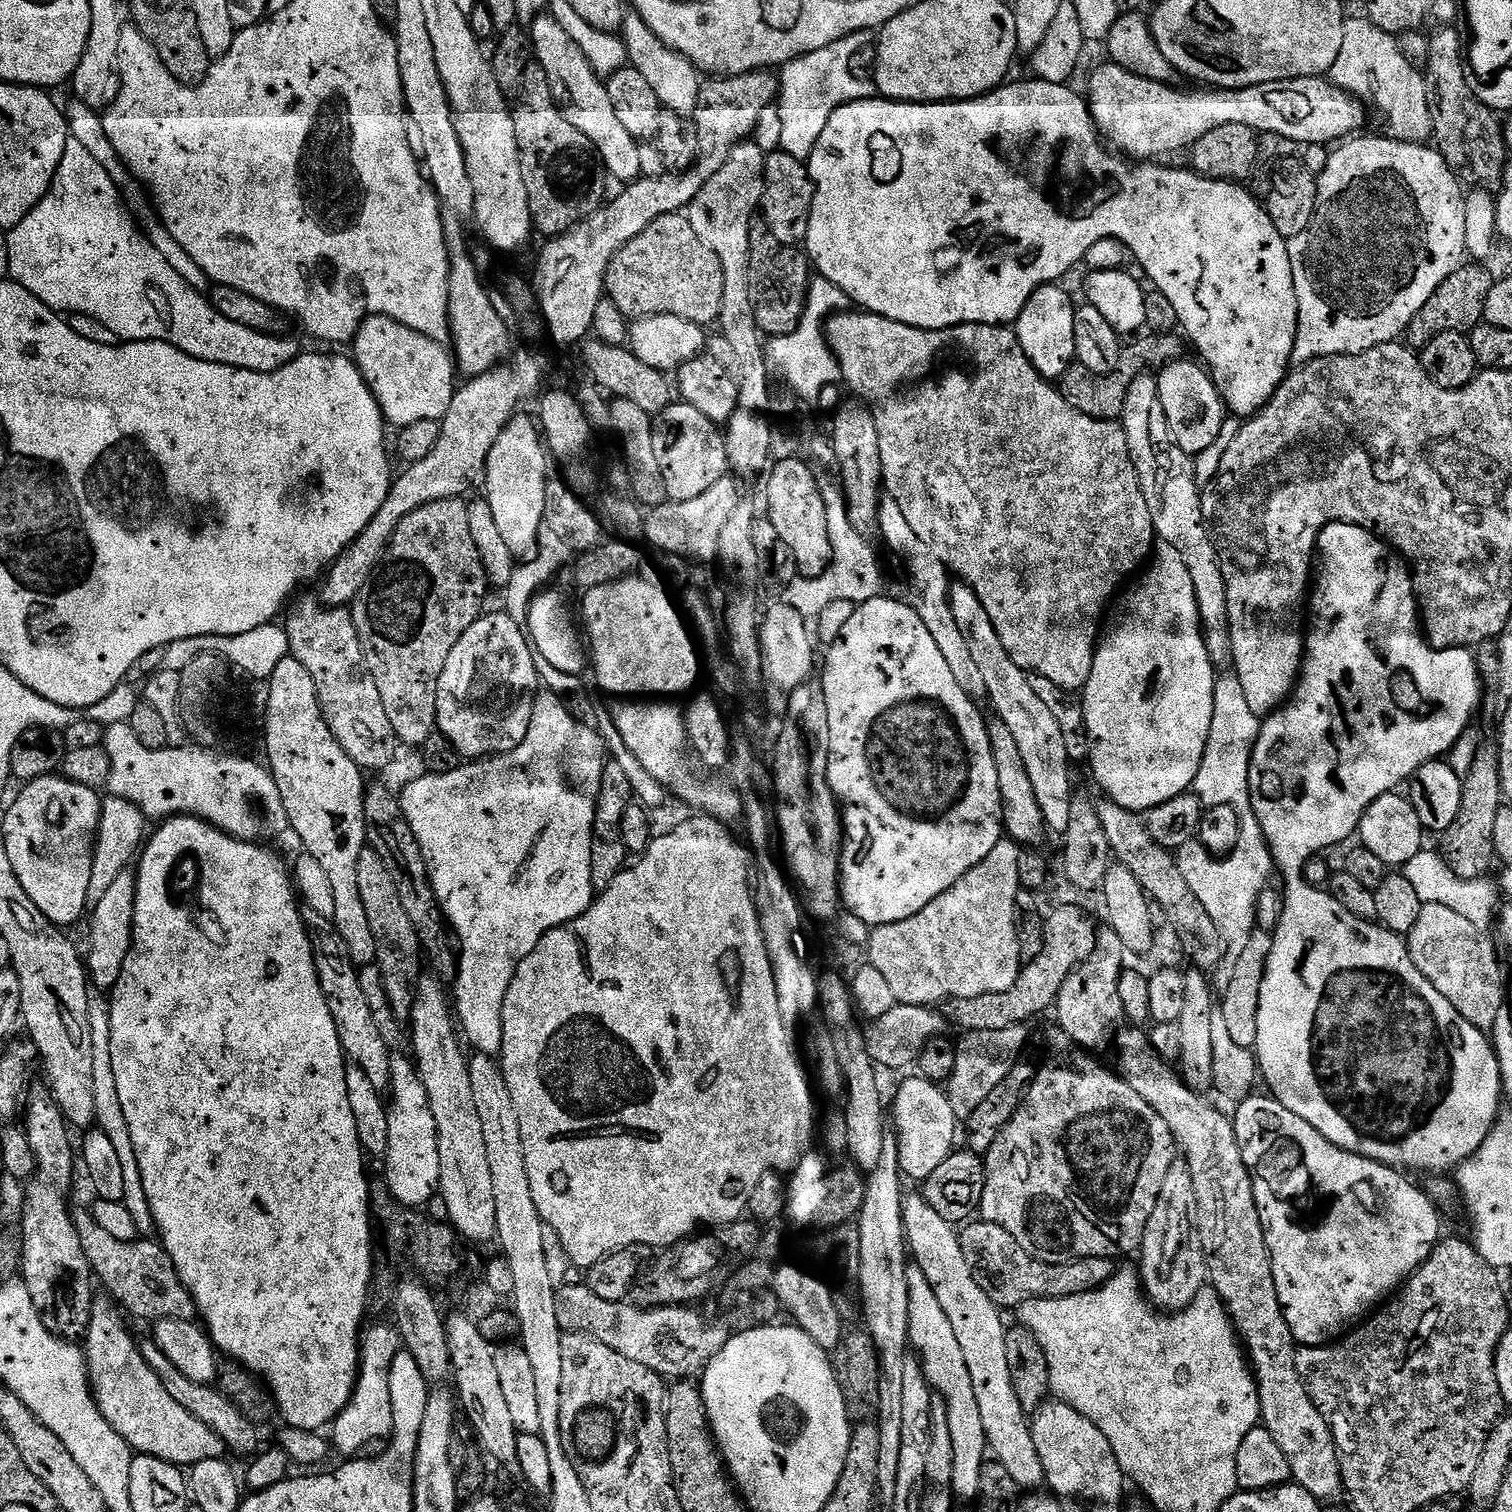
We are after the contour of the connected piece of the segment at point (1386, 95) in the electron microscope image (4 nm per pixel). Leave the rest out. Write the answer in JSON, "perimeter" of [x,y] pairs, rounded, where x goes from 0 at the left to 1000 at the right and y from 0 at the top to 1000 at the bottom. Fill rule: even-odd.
{"perimeter":[[[904,12],[890,13],[888,20],[888,33],[885,33],[882,38],[882,44],[877,48],[877,50],[880,55],[885,56],[887,60],[892,61],[894,64],[899,65],[903,69],[908,69],[911,75],[915,79],[915,82],[918,84],[917,89],[920,92],[929,93],[933,95],[940,95],[948,92],[947,76],[944,69],[942,48],[935,46],[935,44],[930,41],[926,32],[925,26],[921,22],[912,19],[907,13]]]}

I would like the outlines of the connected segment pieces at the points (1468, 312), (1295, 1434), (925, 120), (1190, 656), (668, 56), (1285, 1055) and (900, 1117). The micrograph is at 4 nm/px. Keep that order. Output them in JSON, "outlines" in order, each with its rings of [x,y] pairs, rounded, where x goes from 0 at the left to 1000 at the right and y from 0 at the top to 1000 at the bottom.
{"outlines":[[[[969,173],[948,192],[946,200],[935,208],[935,210],[931,214],[930,225],[935,231],[942,230],[951,221],[957,220],[973,220],[974,218],[981,211],[981,203],[983,197],[985,197],[985,192],[988,187],[988,183],[981,178],[982,175],[979,173]]],[[[746,679],[741,685],[740,683],[737,686],[737,690],[737,692],[741,692],[740,711],[743,712],[748,720],[753,721],[753,725],[758,726],[758,729],[763,731],[769,742],[774,745],[782,766],[787,771],[787,776],[790,776],[790,792],[792,792],[792,813],[795,819],[796,831],[799,835],[799,847],[808,858],[810,864],[812,866],[812,871],[814,872],[824,892],[827,905],[831,911],[835,944],[840,948],[840,951],[843,951],[844,956],[848,958],[848,962],[851,962],[851,967],[853,967],[854,979],[871,992],[881,992],[886,987],[887,989],[889,984],[889,976],[886,974],[886,962],[884,959],[884,954],[877,938],[874,938],[872,930],[869,930],[866,922],[864,922],[861,911],[858,911],[858,890],[851,874],[848,861],[845,861],[845,851],[843,851],[841,833],[837,824],[832,798],[829,795],[828,780],[824,774],[824,769],[821,766],[821,761],[817,752],[817,743],[813,739],[812,741],[803,731],[798,730],[796,728],[798,727],[794,723],[790,722],[786,717],[783,716],[780,708],[773,702],[769,701],[759,688],[759,682],[751,679]]],[[[679,52],[679,52],[680,52],[680,53],[675,53],[675,54],[673,54],[673,54],[673,54],[673,56],[669,56],[669,55],[670,55],[670,54],[667,54],[667,55],[665,55],[665,56],[664,56],[664,56],[663,56],[663,57],[662,57],[662,58],[661,58],[661,58],[659,58],[659,59],[658,59],[658,60],[657,60],[657,60],[655,60],[655,61],[653,61],[653,62],[652,62],[652,62],[651,62],[651,63],[646,63],[646,64],[646,64],[646,65],[644,65],[644,66],[633,66],[633,67],[632,67],[632,67],[593,67],[593,67],[592,67],[592,66],[589,66],[589,65],[587,65],[587,65],[577,65],[577,65],[575,65],[575,66],[565,66],[565,67],[565,67],[565,67],[562,67],[562,68],[562,68],[562,69],[558,69],[558,69],[557,69],[557,70],[554,70],[554,73],[552,73],[552,75],[549,75],[549,81],[546,81],[546,86],[544,86],[544,91],[541,91],[541,94],[540,94],[540,95],[540,95],[540,95],[539,95],[539,96],[538,96],[538,97],[538,97],[538,97],[537,97],[537,99],[536,99],[536,100],[535,100],[535,101],[534,101],[534,101],[534,101],[534,103],[533,103],[533,108],[534,108],[534,109],[534,109],[534,114],[535,114],[535,115],[536,115],[536,118],[536,118],[536,118],[537,118],[537,122],[538,122],[538,124],[540,124],[540,128],[539,128],[539,128],[538,128],[538,134],[538,134],[538,134],[537,134],[537,144],[536,144],[536,144],[536,144],[536,149],[535,149],[535,150],[534,150],[534,158],[534,158],[534,159],[533,159],[533,167],[534,167],[534,169],[534,169],[534,169],[535,169],[535,170],[536,170],[536,172],[536,172],[536,174],[537,174],[537,175],[538,175],[538,175],[538,175],[538,177],[539,177],[539,179],[540,179],[540,177],[540,177],[540,179],[541,179],[541,179],[542,179],[542,180],[543,180],[543,181],[542,181],[542,181],[542,181],[542,182],[542,182],[542,183],[543,183],[543,183],[544,183],[544,185],[546,185],[546,185],[548,185],[548,186],[549,186],[549,187],[552,187],[552,189],[554,189],[554,190],[555,190],[555,190],[556,190],[556,191],[556,191],[556,192],[557,192],[557,192],[558,192],[558,193],[558,193],[558,194],[559,194],[559,196],[560,196],[560,198],[561,198],[561,198],[562,198],[562,199],[563,199],[563,200],[563,200],[563,198],[564,198],[564,200],[565,200],[565,200],[566,200],[566,201],[564,201],[564,202],[566,202],[566,202],[568,202],[568,203],[569,203],[569,204],[569,204],[569,204],[571,204],[571,206],[572,206],[572,206],[577,206],[577,207],[578,207],[578,208],[579,208],[579,209],[585,209],[585,210],[586,210],[586,210],[589,210],[589,211],[589,211],[589,212],[591,212],[591,212],[591,212],[591,213],[597,213],[597,214],[597,214],[597,214],[599,214],[599,215],[599,215],[599,216],[604,216],[604,216],[605,216],[605,217],[630,217],[630,216],[631,216],[631,216],[634,216],[634,215],[634,215],[634,214],[661,214],[661,215],[662,215],[662,216],[667,216],[667,215],[669,215],[669,214],[669,214],[669,214],[670,214],[670,213],[671,213],[671,212],[672,212],[672,211],[673,211],[673,210],[674,210],[674,209],[675,209],[675,206],[675,206],[675,205],[676,205],[676,204],[677,204],[677,203],[678,203],[678,202],[679,202],[679,200],[679,200],[679,199],[680,199],[680,198],[681,198],[681,197],[682,197],[682,196],[683,196],[683,195],[684,195],[684,194],[685,194],[685,194],[685,194],[685,193],[686,193],[686,192],[687,192],[687,191],[687,191],[687,190],[688,190],[688,190],[689,190],[689,188],[690,188],[690,188],[695,188],[695,187],[696,187],[696,187],[701,187],[701,186],[703,186],[703,185],[702,185],[702,184],[703,184],[703,183],[704,183],[704,182],[705,182],[705,181],[706,181],[706,180],[706,180],[706,179],[708,179],[708,179],[708,179],[708,177],[709,177],[709,177],[710,177],[710,176],[711,176],[711,175],[712,175],[712,175],[714,175],[714,175],[714,175],[714,174],[715,174],[715,173],[716,173],[716,171],[717,171],[717,169],[718,169],[718,168],[718,168],[718,165],[721,165],[721,163],[724,163],[724,160],[726,160],[726,159],[727,159],[727,159],[741,159],[741,160],[743,160],[743,161],[743,161],[743,163],[744,163],[744,164],[745,164],[745,165],[746,165],[746,166],[747,166],[747,167],[747,167],[747,169],[748,169],[748,171],[749,171],[749,172],[749,172],[749,173],[751,173],[751,172],[752,172],[752,173],[753,173],[753,174],[754,174],[754,177],[755,177],[755,179],[755,179],[755,179],[757,179],[757,180],[757,180],[757,181],[758,181],[758,182],[759,182],[759,183],[760,183],[760,184],[761,184],[761,185],[762,185],[762,185],[763,185],[763,187],[763,187],[763,187],[765,187],[765,188],[763,188],[763,188],[763,188],[763,190],[764,190],[764,192],[765,192],[765,193],[768,193],[768,194],[769,194],[769,194],[770,194],[770,195],[771,195],[771,196],[771,196],[771,196],[772,196],[772,198],[773,198],[773,198],[774,198],[774,200],[774,200],[774,202],[775,202],[775,202],[776,202],[776,204],[777,204],[777,207],[778,207],[778,208],[778,208],[778,210],[779,210],[779,212],[780,212],[780,216],[780,216],[780,217],[781,217],[781,218],[782,218],[782,220],[782,220],[782,218],[783,218],[783,220],[784,220],[784,220],[783,220],[783,220],[782,220],[782,222],[783,222],[783,222],[784,222],[784,223],[785,223],[785,224],[786,224],[786,225],[786,225],[786,226],[787,226],[787,228],[788,228],[788,225],[787,225],[787,224],[788,224],[788,228],[789,228],[789,229],[790,229],[790,229],[791,229],[791,233],[792,233],[792,234],[792,234],[792,235],[794,235],[794,235],[794,235],[794,237],[794,237],[794,236],[793,236],[793,237],[794,237],[794,238],[794,238],[794,239],[795,239],[795,241],[796,241],[796,243],[796,243],[796,243],[797,243],[797,244],[798,244],[798,245],[799,245],[799,246],[800,246],[800,247],[800,247],[800,248],[801,248],[801,250],[802,250],[802,251],[802,251],[802,252],[803,252],[803,253],[804,253],[804,257],[805,257],[805,257],[806,257],[806,258],[806,258],[806,259],[807,259],[807,262],[808,262],[808,263],[808,263],[808,263],[809,263],[809,265],[810,265],[810,266],[810,266],[810,268],[811,268],[811,270],[812,270],[812,272],[812,272],[812,272],[813,272],[813,273],[814,273],[814,274],[815,274],[815,275],[815,275],[815,276],[817,276],[817,276],[827,276],[827,276],[829,276],[829,275],[830,275],[830,274],[831,274],[831,273],[832,273],[832,272],[834,272],[834,271],[835,271],[835,271],[836,271],[836,270],[837,270],[837,269],[837,269],[837,268],[839,268],[839,267],[839,267],[839,267],[840,267],[840,265],[841,265],[841,264],[842,264],[842,263],[843,263],[843,261],[843,261],[843,260],[844,260],[844,259],[845,259],[845,258],[845,258],[845,255],[846,255],[846,255],[847,255],[847,253],[848,253],[848,253],[849,253],[849,251],[849,251],[849,249],[850,249],[850,249],[851,249],[851,248],[852,248],[852,247],[853,247],[853,245],[853,245],[853,243],[853,243],[853,241],[854,241],[854,241],[854,241],[854,232],[855,232],[855,231],[856,231],[856,226],[856,226],[856,226],[857,226],[857,219],[858,219],[858,218],[858,218],[858,197],[858,197],[858,196],[857,196],[857,192],[856,192],[856,192],[856,192],[856,181],[855,181],[855,181],[854,181],[854,177],[854,177],[854,176],[853,176],[853,168],[853,168],[853,167],[852,167],[852,159],[851,159],[851,159],[850,159],[850,158],[849,158],[849,156],[849,156],[849,155],[848,155],[848,155],[845,155],[845,152],[843,152],[843,147],[840,147],[840,144],[839,144],[839,144],[839,144],[839,138],[838,138],[838,137],[837,137],[837,136],[836,136],[836,135],[835,135],[835,134],[834,134],[834,133],[833,133],[833,135],[833,135],[833,134],[832,134],[832,133],[831,133],[831,132],[830,132],[830,131],[829,131],[829,130],[828,130],[828,130],[827,130],[827,128],[827,128],[827,128],[825,128],[825,127],[825,127],[825,126],[824,126],[824,125],[823,125],[823,124],[825,124],[825,124],[823,124],[823,123],[821,123],[821,122],[820,122],[820,122],[819,122],[819,121],[817,121],[817,120],[815,120],[815,120],[813,120],[813,119],[801,119],[801,118],[800,118],[800,118],[798,118],[798,117],[797,117],[797,116],[794,116],[794,116],[794,116],[794,114],[792,114],[792,114],[790,114],[790,113],[788,113],[788,112],[786,112],[786,112],[786,112],[786,111],[785,111],[785,110],[783,110],[783,111],[784,111],[784,112],[783,112],[783,111],[769,111],[769,110],[769,110],[769,109],[769,109],[769,108],[767,108],[767,107],[754,107],[754,108],[752,108],[752,108],[751,108],[751,108],[749,108],[749,106],[748,106],[748,106],[747,106],[747,105],[745,105],[745,104],[744,104],[744,104],[743,104],[743,103],[741,103],[741,103],[740,103],[740,102],[739,102],[739,101],[738,101],[738,101],[737,101],[737,100],[735,100],[735,99],[734,99],[734,98],[733,98],[733,97],[733,97],[733,95],[731,95],[731,95],[731,95],[731,94],[730,94],[730,93],[729,93],[729,92],[729,92],[729,91],[728,91],[728,89],[728,89],[728,87],[727,87],[727,86],[726,86],[726,85],[725,85],[725,81],[724,81],[724,81],[723,81],[723,79],[722,79],[722,74],[722,74],[722,73],[720,73],[720,71],[720,71],[720,67],[719,67],[719,65],[718,65],[718,64],[717,64],[717,63],[716,63],[716,63],[715,63],[715,62],[714,62],[714,63],[714,63],[714,62],[713,62],[713,62],[712,62],[712,61],[711,61],[711,60],[710,60],[710,59],[709,59],[709,57],[707,57],[707,56],[706,56],[706,56],[706,56],[706,55],[704,55],[704,56],[698,56],[698,55],[697,55],[697,54],[692,54],[692,54],[689,54],[689,53],[687,53],[687,52],[685,52],[685,52]]],[[[765,356],[763,364],[761,368],[761,372],[756,376],[756,378],[757,382],[749,388],[749,392],[743,397],[743,405],[739,409],[738,413],[733,418],[732,416],[729,419],[724,433],[724,440],[721,443],[721,448],[716,456],[717,479],[722,492],[722,513],[728,518],[728,521],[730,523],[729,526],[732,528],[752,538],[758,538],[763,533],[766,533],[769,530],[774,530],[774,528],[782,526],[789,521],[793,507],[795,506],[798,488],[800,487],[800,478],[803,475],[803,454],[806,446],[806,443],[802,439],[802,436],[798,429],[796,416],[794,414],[792,396],[790,392],[790,382],[787,382],[787,377],[784,377],[784,372],[782,372],[782,366],[779,366],[779,364],[776,364],[776,361],[774,361],[774,358]]],[[[422,9],[413,11],[411,26],[415,34],[415,42],[427,52],[427,54],[435,62],[437,72],[447,74],[449,77],[457,77],[462,70],[462,62],[464,55],[464,48],[460,42],[455,40],[454,37],[448,36]]],[[[878,347],[873,351],[873,355],[870,356],[870,364],[869,366],[869,388],[866,392],[866,404],[864,407],[864,420],[862,421],[862,438],[860,442],[860,449],[857,451],[857,454],[854,460],[850,463],[847,468],[844,469],[841,474],[838,474],[833,479],[833,485],[831,489],[831,493],[828,497],[828,503],[827,504],[826,512],[826,525],[828,528],[828,537],[832,541],[832,544],[835,546],[835,552],[837,554],[839,562],[841,563],[841,567],[843,573],[849,579],[849,587],[848,587],[848,592],[849,593],[849,599],[848,599],[848,607],[844,612],[844,616],[841,617],[841,628],[839,632],[837,636],[837,644],[835,647],[835,660],[832,663],[832,689],[829,694],[829,698],[832,702],[832,709],[836,714],[839,716],[838,722],[847,729],[851,731],[851,734],[853,734],[856,737],[858,737],[858,739],[861,739],[864,742],[866,742],[866,745],[869,745],[869,747],[872,747],[872,750],[874,750],[874,753],[877,753],[880,755],[882,755],[882,758],[885,758],[891,762],[895,762],[899,765],[903,765],[907,767],[911,768],[912,770],[919,770],[919,772],[924,774],[932,774],[935,772],[937,775],[944,775],[944,776],[958,776],[961,774],[966,772],[968,768],[972,767],[973,765],[978,761],[978,758],[980,758],[980,755],[985,750],[985,747],[989,743],[989,739],[993,735],[993,718],[992,716],[992,703],[989,699],[989,694],[987,692],[987,688],[983,685],[982,681],[976,680],[972,676],[970,676],[970,673],[967,673],[967,671],[964,671],[964,668],[962,668],[962,665],[959,665],[959,663],[956,663],[956,660],[954,660],[954,657],[951,657],[951,655],[948,655],[948,652],[940,644],[940,642],[938,642],[938,639],[935,639],[935,636],[931,630],[931,624],[924,617],[918,616],[917,614],[913,613],[912,610],[901,608],[901,607],[896,607],[896,604],[893,604],[893,602],[890,602],[886,599],[886,597],[882,597],[882,594],[875,587],[870,587],[865,585],[862,582],[862,574],[864,571],[864,569],[867,566],[872,566],[876,562],[875,561],[881,561],[883,558],[886,558],[892,552],[896,551],[899,546],[899,542],[901,538],[907,531],[913,526],[917,526],[923,524],[923,521],[928,519],[929,517],[933,516],[934,513],[938,510],[940,507],[946,503],[951,503],[957,501],[957,497],[965,491],[968,487],[968,483],[971,481],[971,478],[974,476],[974,473],[976,471],[976,468],[979,466],[979,452],[980,453],[980,448],[979,442],[976,441],[976,435],[970,429],[953,429],[952,430],[947,428],[944,425],[941,417],[940,411],[938,407],[938,397],[937,396],[937,390],[935,388],[935,381],[933,378],[932,374],[919,360],[916,360],[915,357],[909,352],[905,352],[902,349],[899,349],[897,347]]],[[[604,711],[604,714],[601,714],[593,722],[593,728],[589,728],[589,738],[593,740],[593,747],[591,751],[594,755],[594,763],[595,764],[595,774],[599,778],[601,778],[606,782],[610,782],[615,779],[615,776],[618,776],[618,774],[620,774],[620,771],[623,771],[623,769],[626,769],[626,766],[629,765],[632,757],[632,745],[634,741],[631,734],[628,734],[628,729],[627,728],[627,723],[621,716],[612,714],[610,712]]]]}

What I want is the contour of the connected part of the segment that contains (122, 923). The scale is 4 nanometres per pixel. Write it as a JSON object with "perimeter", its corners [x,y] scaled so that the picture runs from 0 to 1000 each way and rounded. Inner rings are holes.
{"perimeter":[[[82,575],[73,585],[71,589],[62,599],[58,614],[57,640],[63,654],[70,656],[80,646],[81,639],[87,625],[89,597],[90,596],[90,579],[88,575]]]}

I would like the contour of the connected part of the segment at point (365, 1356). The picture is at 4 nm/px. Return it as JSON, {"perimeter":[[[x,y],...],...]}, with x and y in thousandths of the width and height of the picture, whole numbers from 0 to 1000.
{"perimeter":[[[259,875],[249,876],[240,882],[238,891],[238,909],[235,911],[235,919],[233,924],[218,942],[218,955],[228,962],[233,964],[248,952],[256,953],[261,943],[261,933],[258,927],[258,901],[266,893],[265,880]]]}

